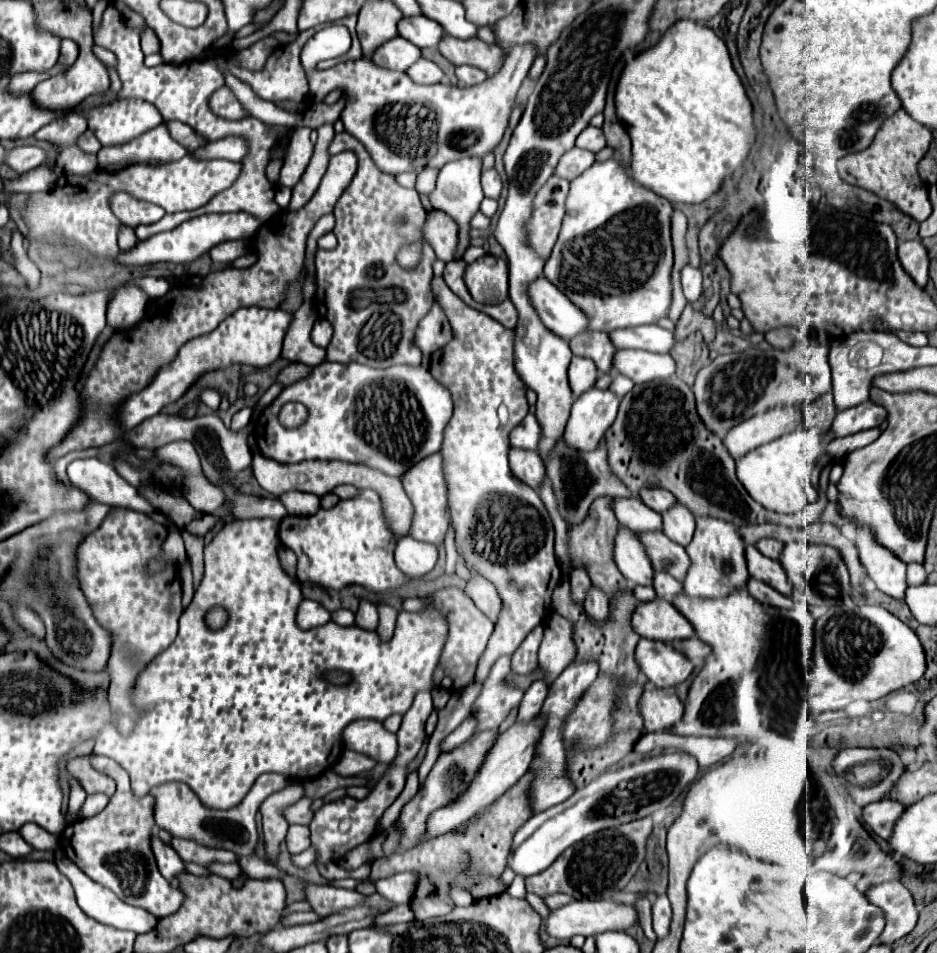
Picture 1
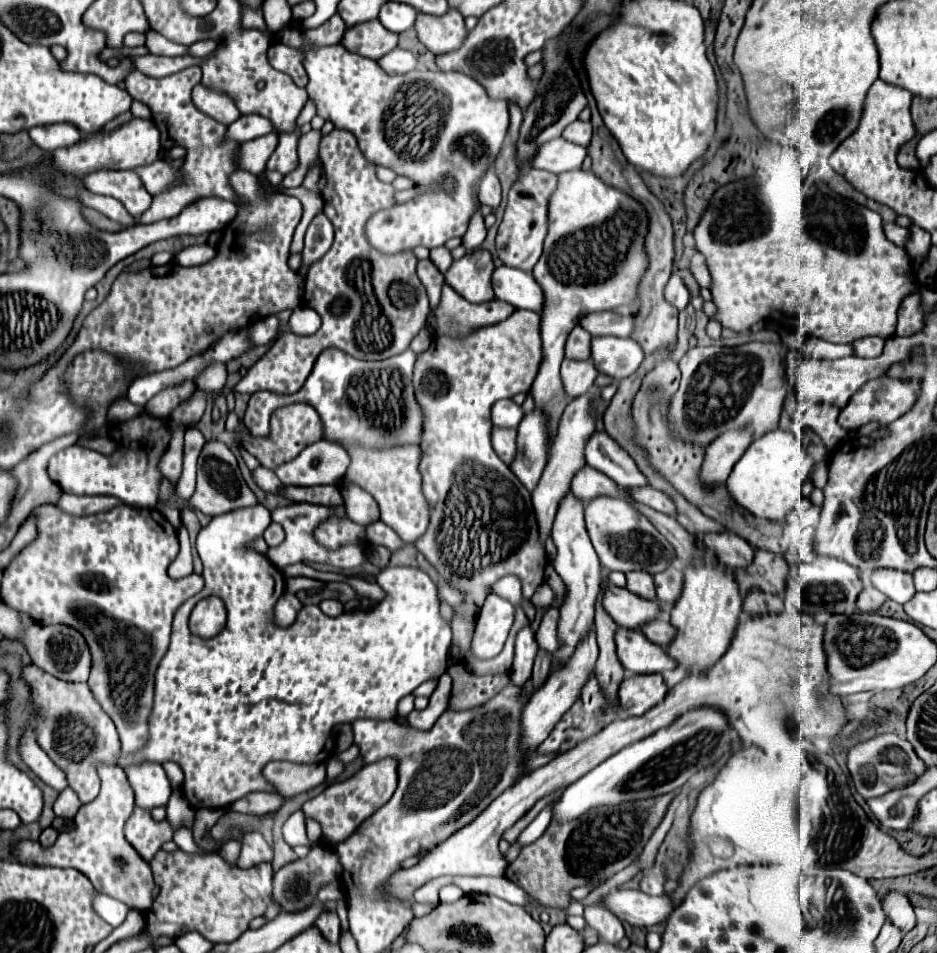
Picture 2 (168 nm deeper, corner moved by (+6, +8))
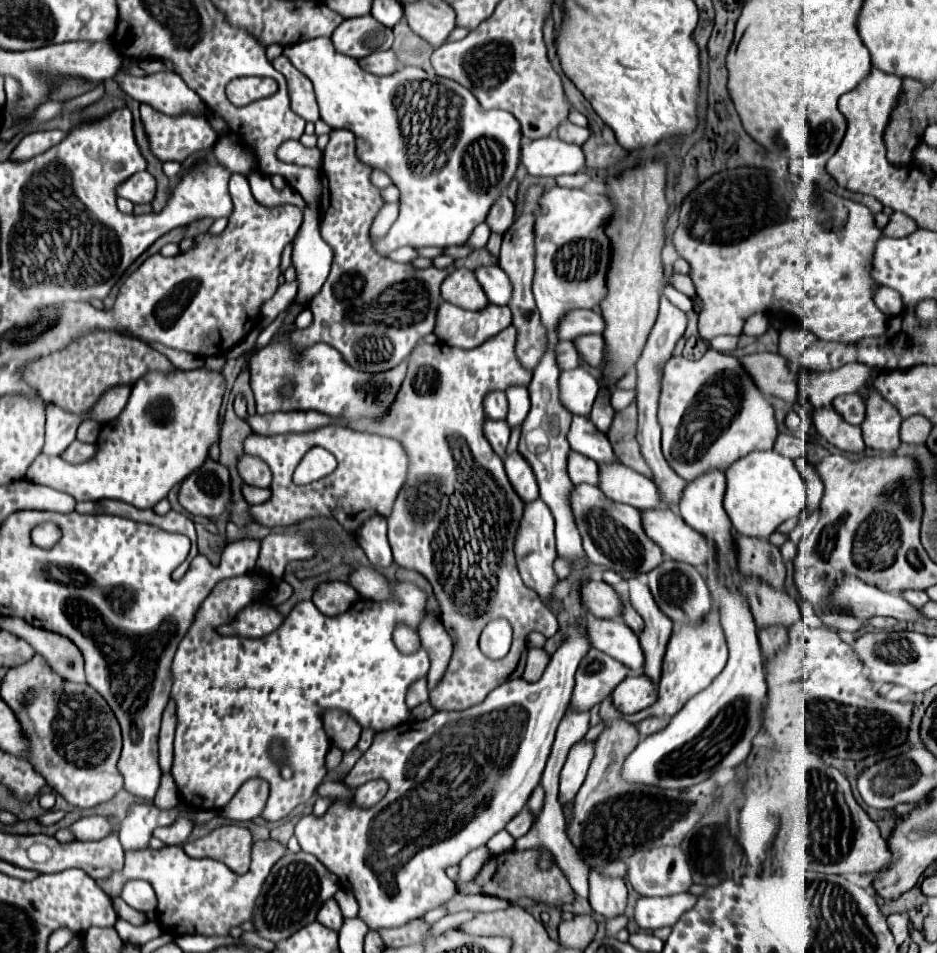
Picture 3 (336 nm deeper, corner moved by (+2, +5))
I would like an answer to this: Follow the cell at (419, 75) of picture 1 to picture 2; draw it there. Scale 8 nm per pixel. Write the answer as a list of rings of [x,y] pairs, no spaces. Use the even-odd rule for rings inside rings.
[[[394,48],[394,52],[388,52],[386,56],[378,58],[376,62],[388,74],[406,74],[418,66],[414,54],[408,50],[402,50],[402,48]]]

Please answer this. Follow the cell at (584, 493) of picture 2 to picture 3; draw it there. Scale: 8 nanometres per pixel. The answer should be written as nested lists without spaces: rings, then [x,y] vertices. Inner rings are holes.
[[[570,451],[570,479],[574,485],[582,485],[582,483],[588,483],[588,485],[598,485],[600,483],[600,471],[598,471],[598,465],[592,461],[592,459],[586,459],[574,451]]]

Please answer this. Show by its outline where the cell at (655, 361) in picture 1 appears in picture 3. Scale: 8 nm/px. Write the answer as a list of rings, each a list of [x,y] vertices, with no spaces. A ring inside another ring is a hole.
[[[582,335],[578,337],[578,351],[582,351],[582,359],[586,365],[594,367],[594,369],[604,369],[606,363],[606,341],[602,335]]]

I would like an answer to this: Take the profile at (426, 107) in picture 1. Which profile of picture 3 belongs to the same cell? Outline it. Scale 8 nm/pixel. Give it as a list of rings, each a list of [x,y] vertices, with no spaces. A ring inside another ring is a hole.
[[[316,37],[288,45],[284,47],[284,55],[300,73],[312,81],[320,107],[320,119],[330,127],[352,131],[356,135],[356,155],[366,165],[386,171],[394,185],[400,189],[400,215],[384,237],[372,239],[374,251],[382,257],[388,257],[392,251],[404,245],[410,245],[414,249],[464,245],[474,227],[486,219],[490,205],[508,187],[516,173],[522,137],[516,117],[498,109],[482,109],[470,89],[444,77],[436,77],[436,105],[422,105],[420,115],[418,105],[412,101],[418,83],[426,79],[426,73],[422,69],[404,67],[402,71],[388,77],[372,75],[364,71],[356,59],[338,53],[328,37]]]

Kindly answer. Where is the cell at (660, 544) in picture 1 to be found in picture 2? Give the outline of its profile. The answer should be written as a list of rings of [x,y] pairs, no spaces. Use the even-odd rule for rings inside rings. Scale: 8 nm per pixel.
[[[598,496],[598,500],[590,500],[584,508],[584,520],[600,564],[608,572],[620,570],[626,574],[632,570],[646,570],[648,574],[658,574],[666,570],[672,560],[676,560],[672,544],[624,498],[610,500],[610,496]]]

